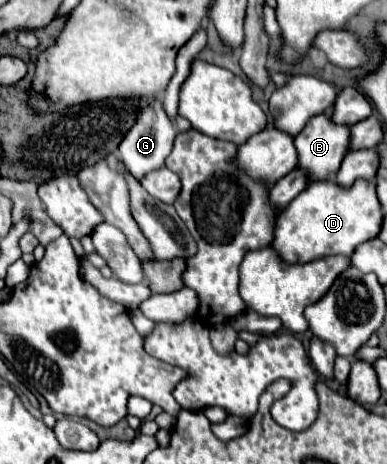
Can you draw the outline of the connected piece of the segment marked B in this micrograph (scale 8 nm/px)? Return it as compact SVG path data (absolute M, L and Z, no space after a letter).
M326 113L308 121L294 139L298 169L308 173L308 181L326 181L338 171L348 149L348 127L334 125Z

